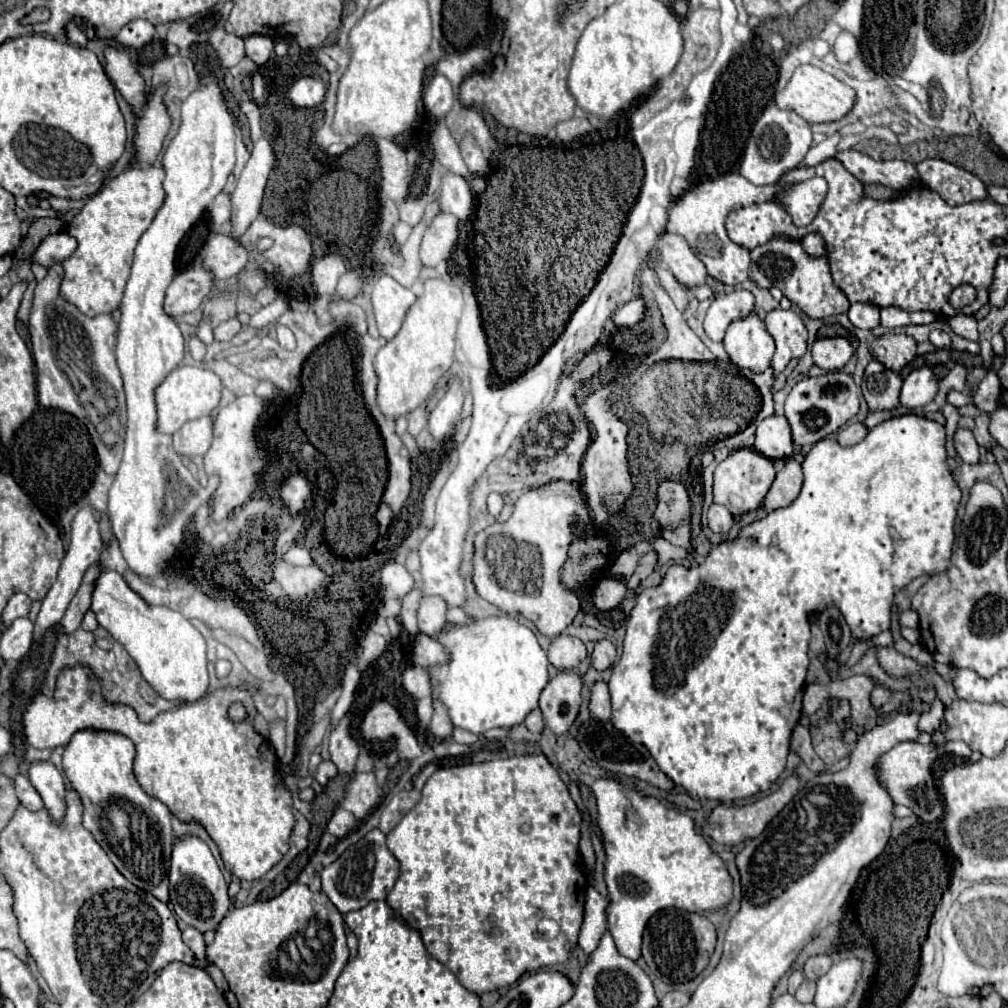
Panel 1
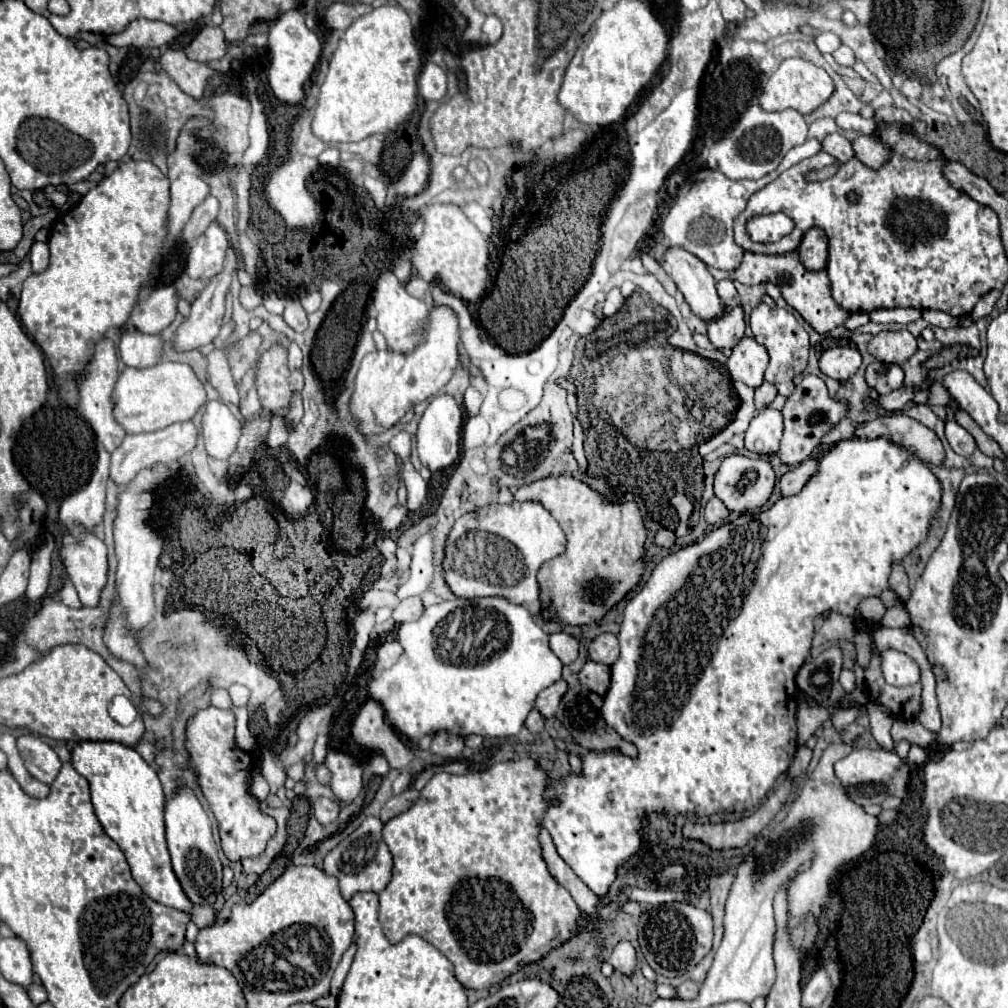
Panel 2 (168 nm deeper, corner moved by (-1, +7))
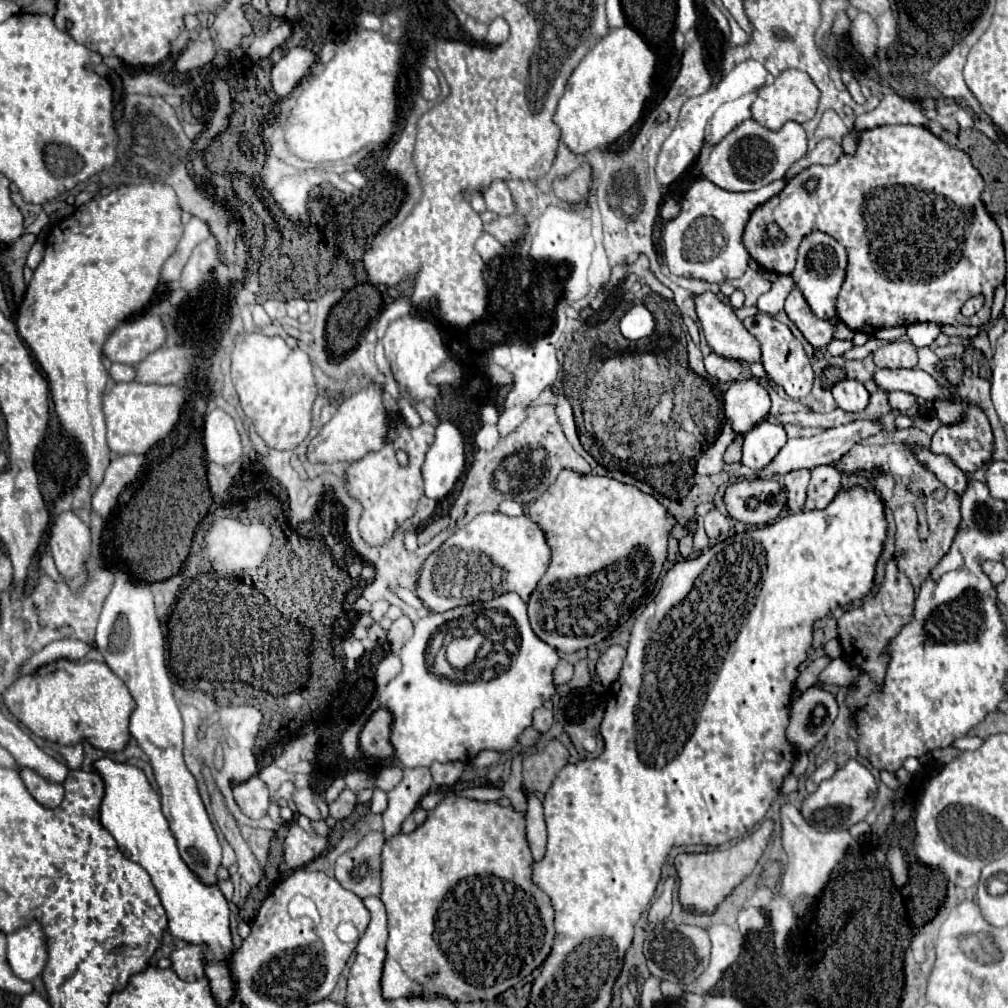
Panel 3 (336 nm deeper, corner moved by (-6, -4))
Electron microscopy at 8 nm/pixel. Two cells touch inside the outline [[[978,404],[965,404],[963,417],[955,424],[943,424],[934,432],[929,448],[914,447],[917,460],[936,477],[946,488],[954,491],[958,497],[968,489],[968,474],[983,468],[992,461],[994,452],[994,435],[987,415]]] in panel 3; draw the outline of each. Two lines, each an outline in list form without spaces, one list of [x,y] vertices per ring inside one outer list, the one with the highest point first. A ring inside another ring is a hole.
[[[965,404],[963,417],[955,424],[943,424],[934,432],[929,446],[929,452],[949,458],[957,468],[967,475],[983,468],[992,461],[994,452],[994,435],[987,415],[978,404]]]
[[[917,446],[914,449],[917,460],[928,467],[928,470],[934,472],[938,480],[946,485],[946,488],[954,491],[958,497],[964,495],[970,481],[965,472],[957,468],[946,456],[932,454],[929,448]]]

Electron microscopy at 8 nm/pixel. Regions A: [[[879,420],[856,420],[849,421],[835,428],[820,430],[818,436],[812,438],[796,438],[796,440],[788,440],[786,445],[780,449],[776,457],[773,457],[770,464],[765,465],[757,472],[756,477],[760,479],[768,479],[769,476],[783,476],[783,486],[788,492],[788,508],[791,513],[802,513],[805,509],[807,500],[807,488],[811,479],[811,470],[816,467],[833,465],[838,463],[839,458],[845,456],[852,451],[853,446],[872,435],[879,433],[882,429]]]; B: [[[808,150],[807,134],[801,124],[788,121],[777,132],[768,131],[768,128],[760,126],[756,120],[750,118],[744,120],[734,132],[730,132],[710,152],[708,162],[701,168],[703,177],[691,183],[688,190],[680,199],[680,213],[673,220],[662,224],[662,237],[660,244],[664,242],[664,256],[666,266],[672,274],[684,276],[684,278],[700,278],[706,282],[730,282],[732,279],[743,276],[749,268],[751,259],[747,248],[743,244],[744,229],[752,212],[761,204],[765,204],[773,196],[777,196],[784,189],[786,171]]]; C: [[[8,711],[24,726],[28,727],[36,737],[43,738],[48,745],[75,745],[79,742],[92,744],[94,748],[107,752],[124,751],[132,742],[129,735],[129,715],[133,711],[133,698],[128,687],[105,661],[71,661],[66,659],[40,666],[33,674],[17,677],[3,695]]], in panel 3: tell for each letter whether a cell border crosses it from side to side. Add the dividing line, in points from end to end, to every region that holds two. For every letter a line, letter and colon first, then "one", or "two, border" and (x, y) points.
A: two, border (810, 471), (804, 469), (794, 470), (783, 476)
B: two, border (703, 177), (705, 176), (718, 186), (730, 191), (753, 190), (775, 179), (784, 179)
C: one

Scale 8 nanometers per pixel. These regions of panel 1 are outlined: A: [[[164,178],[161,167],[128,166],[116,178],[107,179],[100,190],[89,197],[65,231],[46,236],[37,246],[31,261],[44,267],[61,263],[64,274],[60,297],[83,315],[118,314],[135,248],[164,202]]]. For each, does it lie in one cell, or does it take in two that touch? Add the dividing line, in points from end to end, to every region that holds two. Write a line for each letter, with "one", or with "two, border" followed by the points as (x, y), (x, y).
A: two, border (66, 230), (75, 240), (76, 246), (73, 252), (60, 262)

